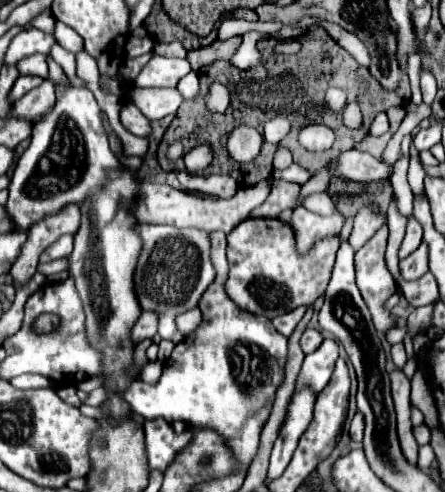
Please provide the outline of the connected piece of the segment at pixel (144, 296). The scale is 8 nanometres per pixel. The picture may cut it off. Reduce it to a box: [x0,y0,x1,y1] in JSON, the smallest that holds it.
[134,224,216,342]

